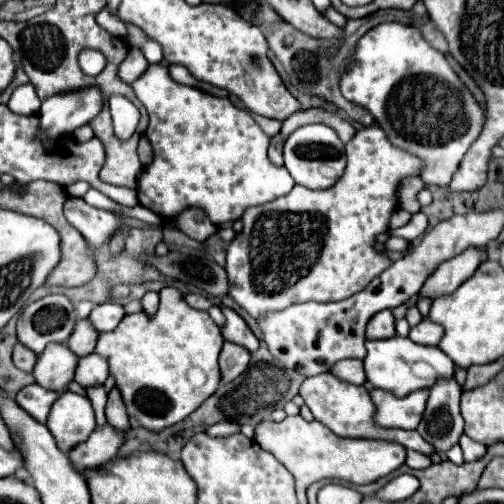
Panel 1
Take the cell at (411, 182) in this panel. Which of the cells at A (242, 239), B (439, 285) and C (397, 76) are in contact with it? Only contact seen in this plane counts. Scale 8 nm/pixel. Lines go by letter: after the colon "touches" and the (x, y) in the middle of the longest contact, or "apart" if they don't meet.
A: touches (399, 184)
B: apart
C: touches (422, 180)

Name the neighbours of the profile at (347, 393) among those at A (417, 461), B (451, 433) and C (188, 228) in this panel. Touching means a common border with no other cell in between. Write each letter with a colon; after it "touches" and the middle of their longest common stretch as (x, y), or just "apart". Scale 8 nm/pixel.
A: touches (418, 451)
B: touches (425, 439)
C: apart

